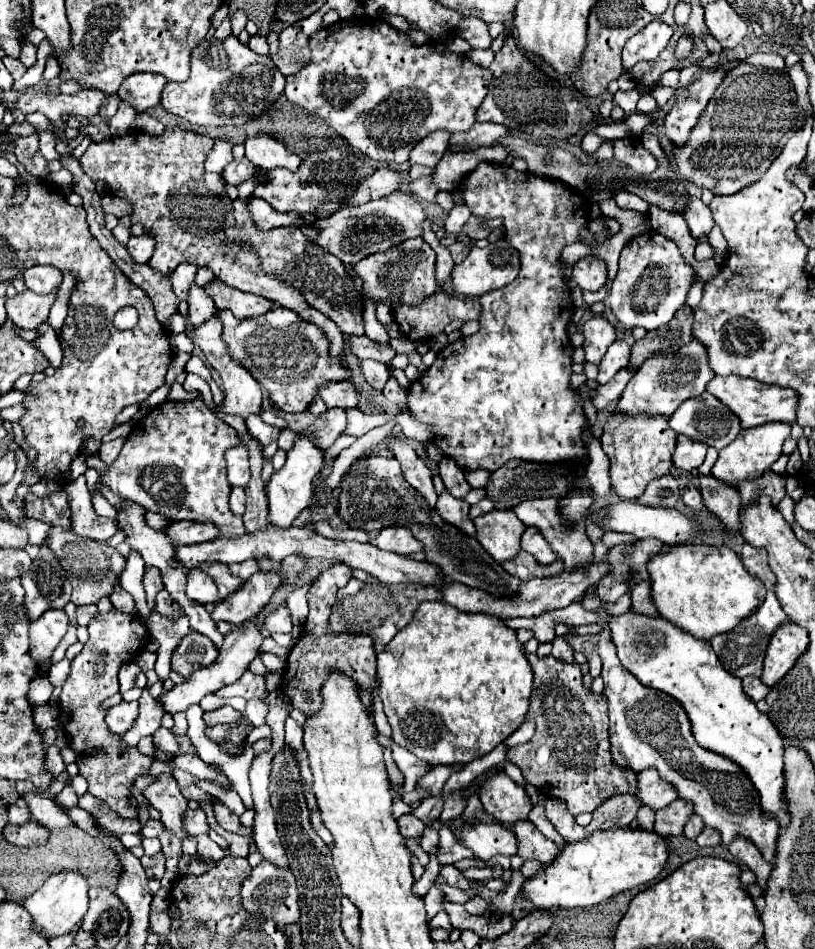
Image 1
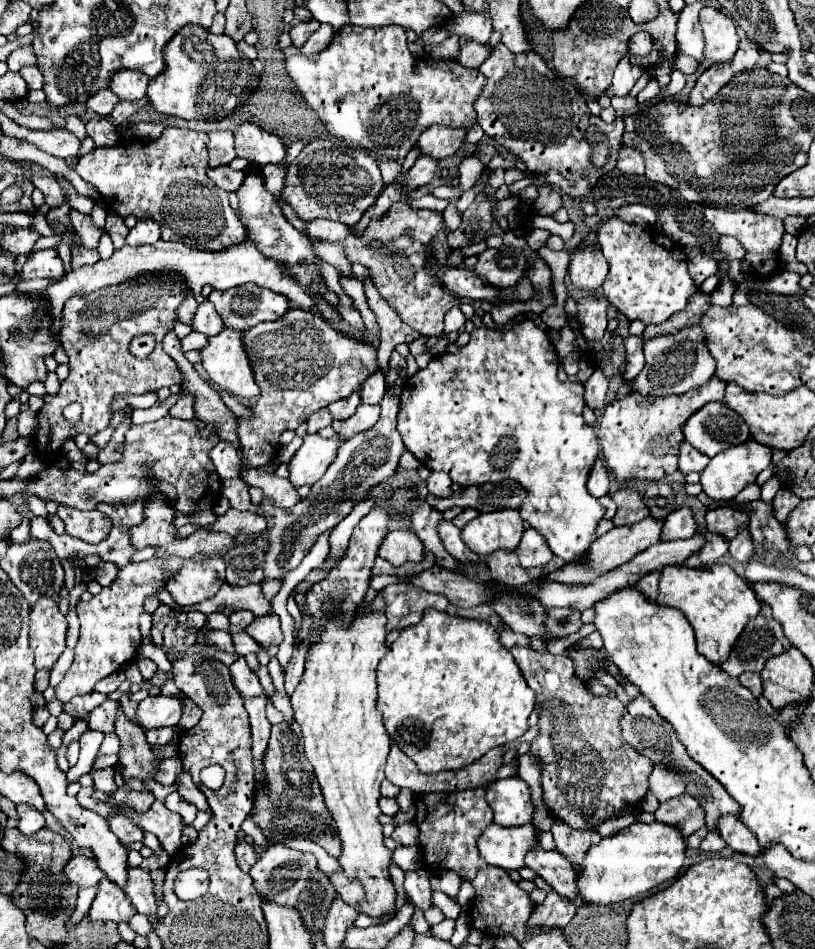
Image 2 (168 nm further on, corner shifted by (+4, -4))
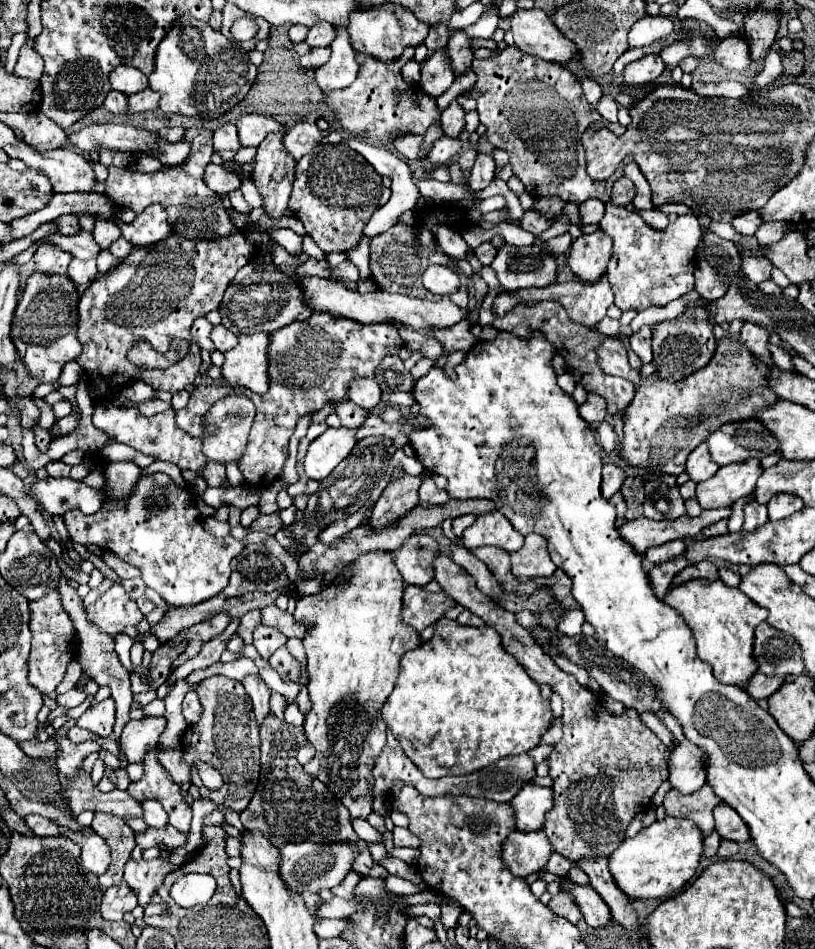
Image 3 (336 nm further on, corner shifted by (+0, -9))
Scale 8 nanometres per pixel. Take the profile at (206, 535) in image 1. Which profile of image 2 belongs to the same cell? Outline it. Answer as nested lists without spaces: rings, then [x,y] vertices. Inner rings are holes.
[[[228,509],[224,515],[216,515],[214,525],[204,527],[206,531],[216,531],[216,533],[228,533],[230,537],[238,537],[242,533],[246,535],[256,535],[266,531],[266,519],[250,513],[250,511],[238,511],[238,509]]]

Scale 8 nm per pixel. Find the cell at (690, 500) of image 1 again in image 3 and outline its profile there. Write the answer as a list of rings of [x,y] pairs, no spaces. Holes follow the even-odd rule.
[[[674,540],[674,542],[668,542],[664,546],[652,546],[652,548],[648,548],[644,552],[644,556],[652,564],[662,564],[666,560],[672,560],[672,558],[680,556],[684,552],[684,546],[686,546],[684,540]]]

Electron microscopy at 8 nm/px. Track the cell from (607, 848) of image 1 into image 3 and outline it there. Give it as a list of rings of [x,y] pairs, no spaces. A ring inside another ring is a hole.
[[[688,818],[656,820],[654,824],[642,828],[634,838],[626,838],[618,850],[610,856],[610,872],[620,886],[620,890],[632,898],[672,898],[682,892],[682,888],[692,880],[700,866],[704,852],[704,836],[700,828]]]

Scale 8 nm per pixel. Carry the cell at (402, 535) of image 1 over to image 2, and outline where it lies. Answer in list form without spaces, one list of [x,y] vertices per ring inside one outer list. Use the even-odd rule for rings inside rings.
[[[390,531],[380,543],[378,557],[390,561],[394,567],[400,567],[406,561],[422,561],[424,545],[420,545],[414,531]]]

